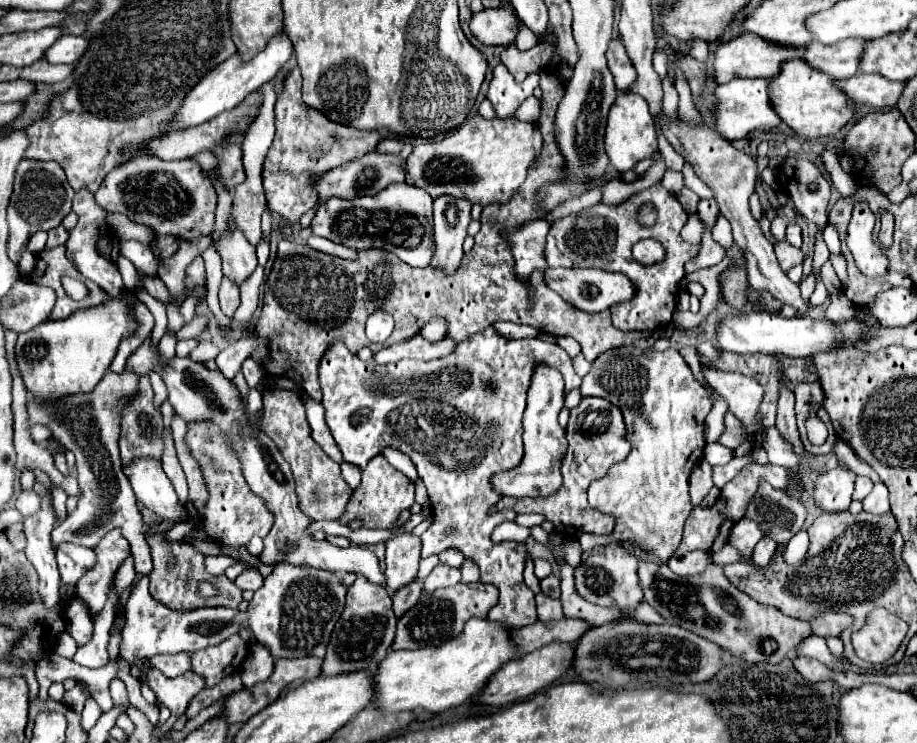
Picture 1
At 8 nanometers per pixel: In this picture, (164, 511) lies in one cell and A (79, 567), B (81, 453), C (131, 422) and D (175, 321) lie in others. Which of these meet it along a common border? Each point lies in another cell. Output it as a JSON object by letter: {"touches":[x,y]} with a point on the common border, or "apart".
{"A":"apart","B":{"touches":[130,485]},"C":{"touches":[142,458]},"D":"apart"}

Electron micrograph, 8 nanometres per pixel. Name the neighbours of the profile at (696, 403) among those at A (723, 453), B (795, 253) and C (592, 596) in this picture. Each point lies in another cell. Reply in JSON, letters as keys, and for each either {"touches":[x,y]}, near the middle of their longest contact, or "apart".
{"A":{"touches":[703,450]},"B":"apart","C":{"touches":[601,545]}}

